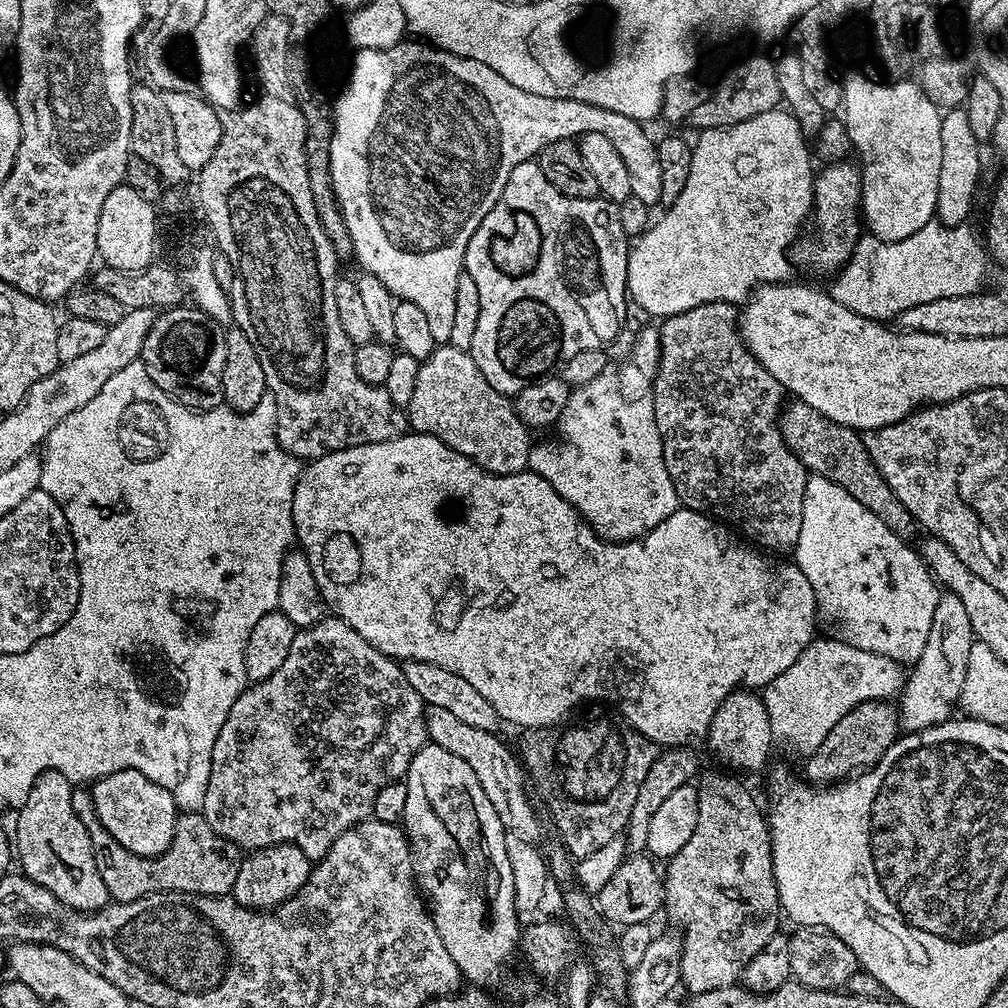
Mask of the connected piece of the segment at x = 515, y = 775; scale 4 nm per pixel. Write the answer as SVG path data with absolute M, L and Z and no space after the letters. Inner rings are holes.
M431 706L425 711L424 721L428 727L429 741L442 750L450 750L450 754L458 754L470 770L474 770L474 778L478 778L482 790L486 790L486 798L490 798L490 806L498 810L498 818L511 835L525 842L536 842L540 836L540 820L528 801L528 792L524 789L526 772L521 761L499 740L496 732L483 732L478 726L470 726L462 722L450 710L442 710L442 706Z

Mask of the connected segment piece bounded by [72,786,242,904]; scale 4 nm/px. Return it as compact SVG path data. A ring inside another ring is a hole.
M73 787L72 801L74 814L78 814L82 826L86 826L86 834L90 834L98 874L102 874L102 882L106 882L106 890L115 903L134 902L138 898L163 892L185 892L195 896L228 896L231 893L234 878L238 878L241 849L222 839L199 811L188 810L177 815L176 833L170 846L161 856L149 858L126 850L126 846L118 843L104 829L96 816L96 809L92 806L92 793L87 787Z

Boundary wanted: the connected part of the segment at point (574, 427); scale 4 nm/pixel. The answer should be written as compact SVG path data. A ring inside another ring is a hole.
M612 370L598 374L592 382L573 387L558 421L564 440L557 444L533 443L528 468L537 472L603 540L637 540L648 529L658 526L678 507L674 482L666 470L662 454L662 438L654 418L651 399L628 400L620 392L619 378Z

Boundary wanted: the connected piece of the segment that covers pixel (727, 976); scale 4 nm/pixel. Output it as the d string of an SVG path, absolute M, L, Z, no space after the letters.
M717 770L712 776L712 796L705 795L698 806L698 822L694 826L694 834L690 834L690 842L678 850L678 854L667 857L668 869L663 869L664 877L664 907L663 915L668 915L668 920L676 929L682 933L680 941L680 984L689 988L689 993L695 994L706 990L722 990L722 986L730 986L737 983L744 975L744 968L765 946L778 935L776 928L782 921L782 909L780 906L780 895L774 878L774 866L772 865L772 833L768 830L768 821L765 813L760 813L752 792L743 784L741 777L736 774L729 774L724 770Z

